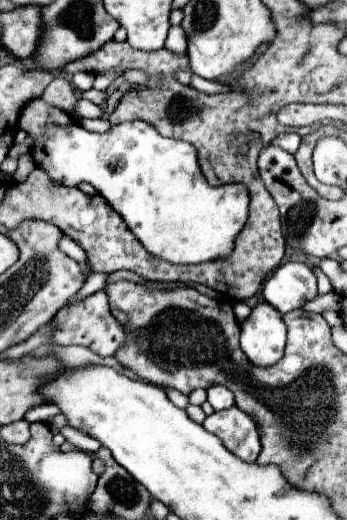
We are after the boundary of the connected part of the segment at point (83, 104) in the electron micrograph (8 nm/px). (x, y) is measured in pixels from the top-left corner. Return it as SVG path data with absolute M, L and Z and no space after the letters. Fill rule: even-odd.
M77 100L77 108L73 112L73 116L79 120L79 118L101 118L103 116L103 110L99 106L95 106L93 102L87 102L87 100Z

